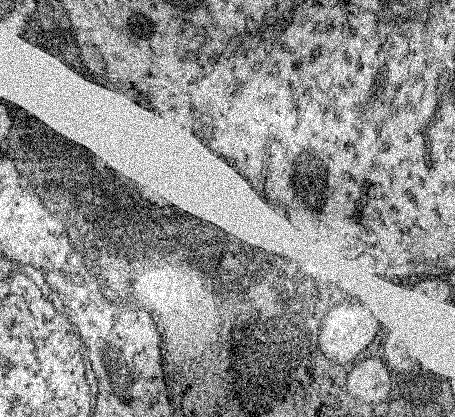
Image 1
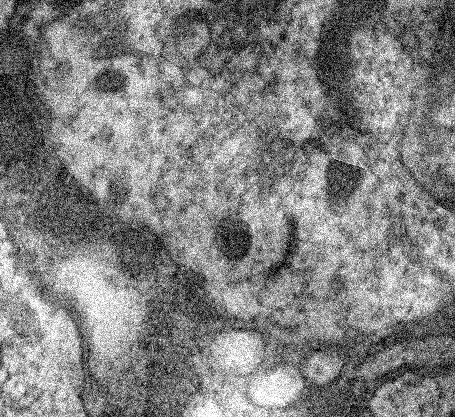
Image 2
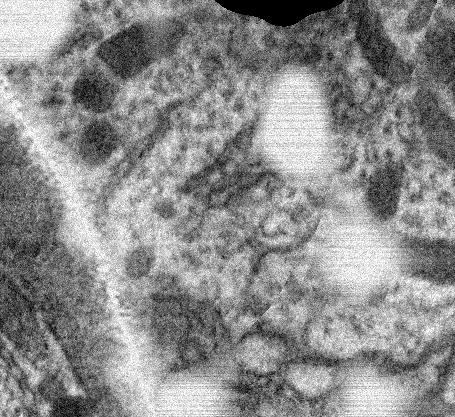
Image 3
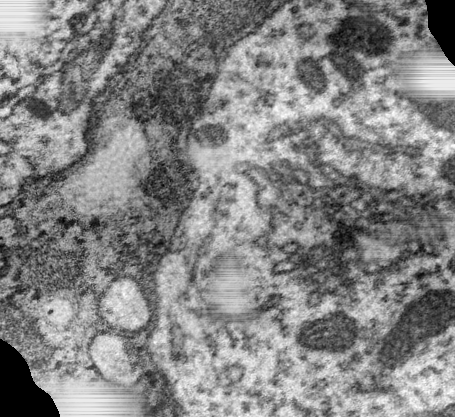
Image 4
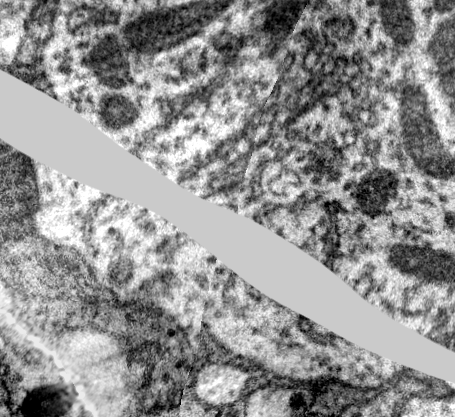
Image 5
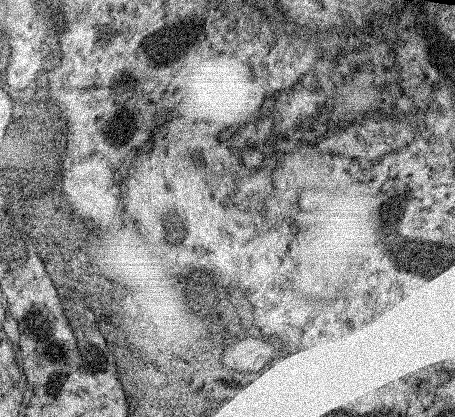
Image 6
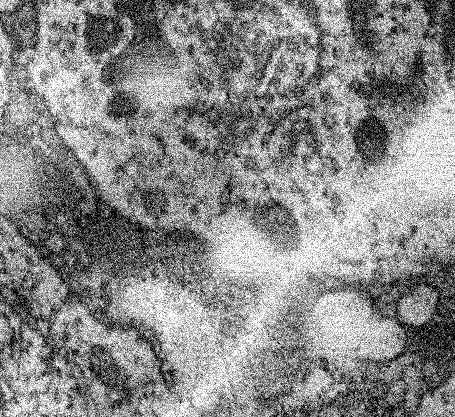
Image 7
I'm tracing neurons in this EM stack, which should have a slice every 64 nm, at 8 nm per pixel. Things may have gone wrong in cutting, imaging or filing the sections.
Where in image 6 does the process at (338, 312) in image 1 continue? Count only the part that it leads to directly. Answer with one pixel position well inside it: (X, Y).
(249, 354)

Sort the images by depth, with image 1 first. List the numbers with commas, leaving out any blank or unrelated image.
1, 7, 2, 4, 5, 3, 6

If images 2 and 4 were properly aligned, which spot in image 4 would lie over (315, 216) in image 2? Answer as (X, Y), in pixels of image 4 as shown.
(285, 323)

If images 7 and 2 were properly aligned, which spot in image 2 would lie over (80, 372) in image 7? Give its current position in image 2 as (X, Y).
(3, 327)

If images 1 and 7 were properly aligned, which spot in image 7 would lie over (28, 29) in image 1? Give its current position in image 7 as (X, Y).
(14, 118)

